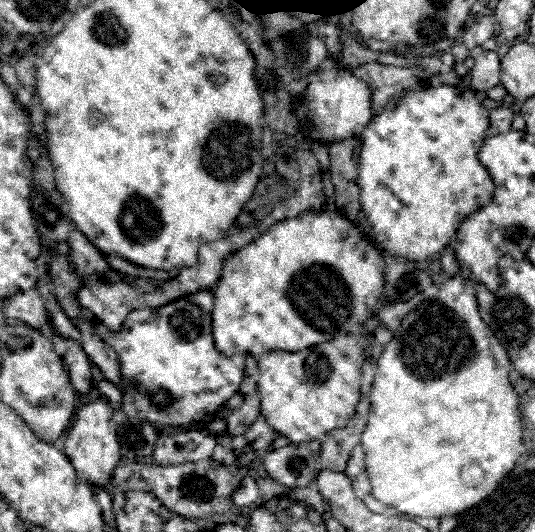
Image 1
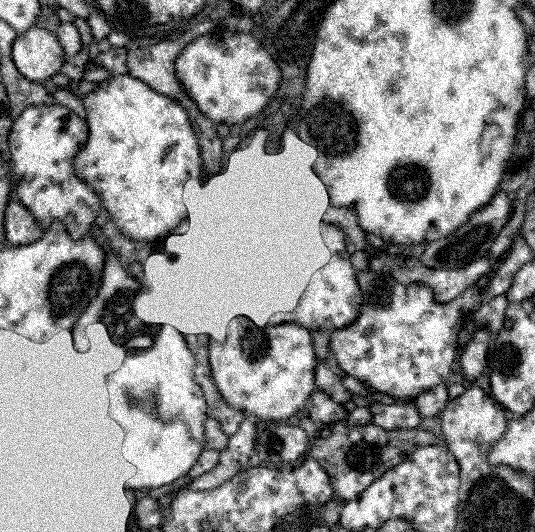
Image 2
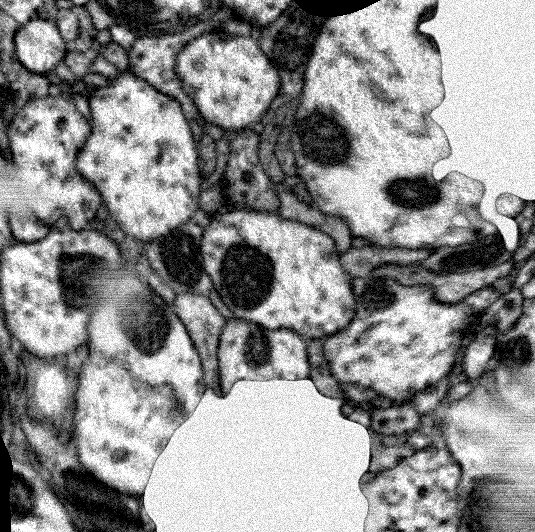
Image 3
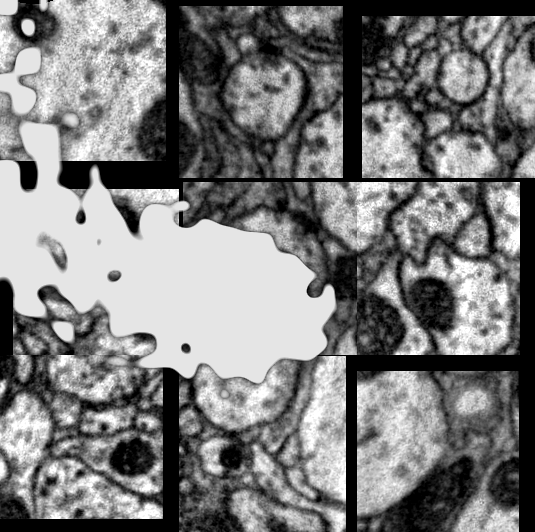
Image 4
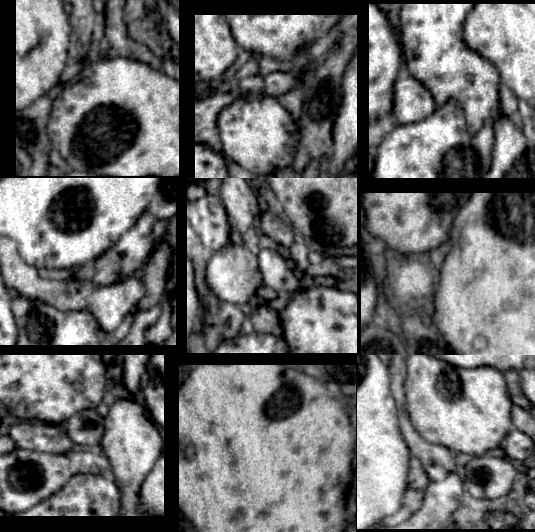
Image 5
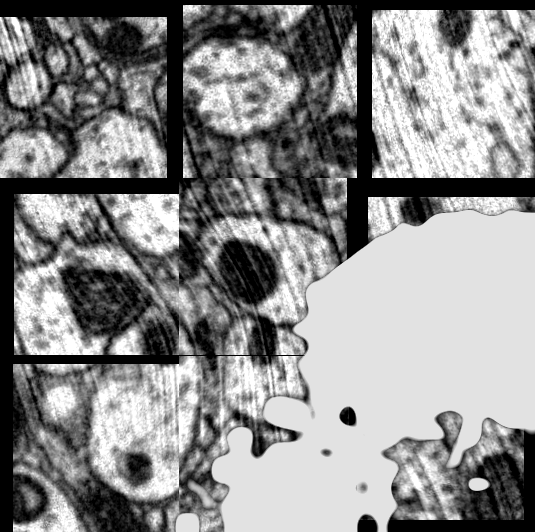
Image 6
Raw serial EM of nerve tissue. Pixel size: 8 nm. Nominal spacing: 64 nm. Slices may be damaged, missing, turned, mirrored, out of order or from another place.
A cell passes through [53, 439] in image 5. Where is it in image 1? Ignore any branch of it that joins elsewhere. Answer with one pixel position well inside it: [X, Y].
[189, 446]

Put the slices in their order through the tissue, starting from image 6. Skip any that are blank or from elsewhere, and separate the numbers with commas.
6, 3, 2, 4, 5, 1

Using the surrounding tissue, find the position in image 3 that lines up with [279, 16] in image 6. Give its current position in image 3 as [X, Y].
[260, 14]

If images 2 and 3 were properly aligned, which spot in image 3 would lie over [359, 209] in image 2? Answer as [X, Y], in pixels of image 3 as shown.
[354, 215]

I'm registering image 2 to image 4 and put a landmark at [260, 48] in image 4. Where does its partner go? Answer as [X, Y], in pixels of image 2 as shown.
[228, 29]

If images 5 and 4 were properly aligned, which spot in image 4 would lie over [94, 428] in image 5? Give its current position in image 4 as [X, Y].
[58, 412]

